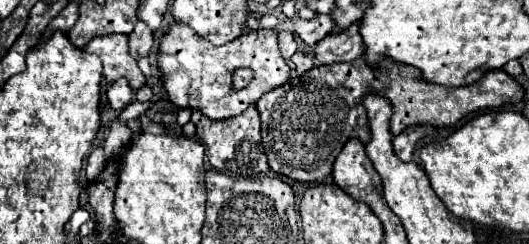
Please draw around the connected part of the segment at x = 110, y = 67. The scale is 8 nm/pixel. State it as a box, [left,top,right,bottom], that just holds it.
[83,35,145,91]

